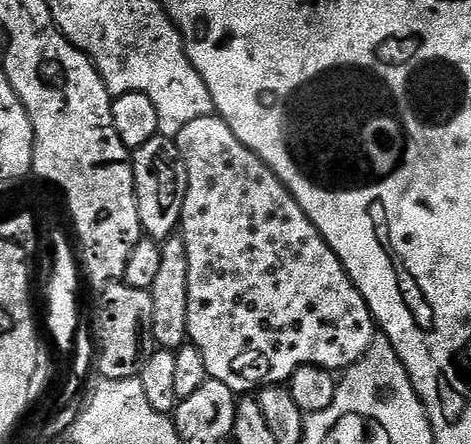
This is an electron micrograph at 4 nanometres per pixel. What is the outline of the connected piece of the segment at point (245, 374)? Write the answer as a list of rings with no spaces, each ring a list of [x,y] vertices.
[[[217,114],[196,118],[195,121],[189,122],[189,126],[181,130],[177,143],[183,152],[183,161],[187,167],[187,189],[179,219],[179,228],[185,242],[185,254],[189,257],[187,338],[190,343],[197,346],[197,350],[201,350],[201,358],[205,358],[208,377],[217,382],[225,382],[225,386],[232,388],[236,394],[255,394],[259,389],[267,388],[271,384],[286,385],[292,374],[306,364],[328,370],[346,370],[356,364],[375,341],[377,325],[371,317],[365,298],[361,298],[357,286],[341,266],[337,254],[333,254],[333,250],[320,236],[317,226],[313,226],[305,210],[301,210],[299,203],[292,198],[291,191],[276,178],[273,170],[269,170],[269,166],[265,166],[260,156],[253,154],[253,150],[249,150],[249,146],[245,146],[245,142],[241,142],[237,134],[233,134],[233,130],[229,130],[229,126]]]

